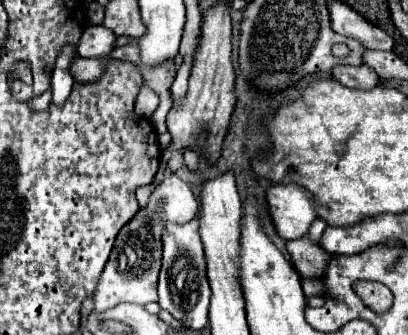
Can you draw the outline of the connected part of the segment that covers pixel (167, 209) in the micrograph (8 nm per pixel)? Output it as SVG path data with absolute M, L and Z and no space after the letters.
M168 175L150 195L150 203L146 209L140 209L130 223L126 223L114 243L110 259L102 271L98 289L94 293L94 309L104 311L122 301L146 305L150 301L158 301L156 285L158 271L162 263L162 231L164 219L174 223L186 223L196 217L198 203L190 191L190 187L176 175Z

